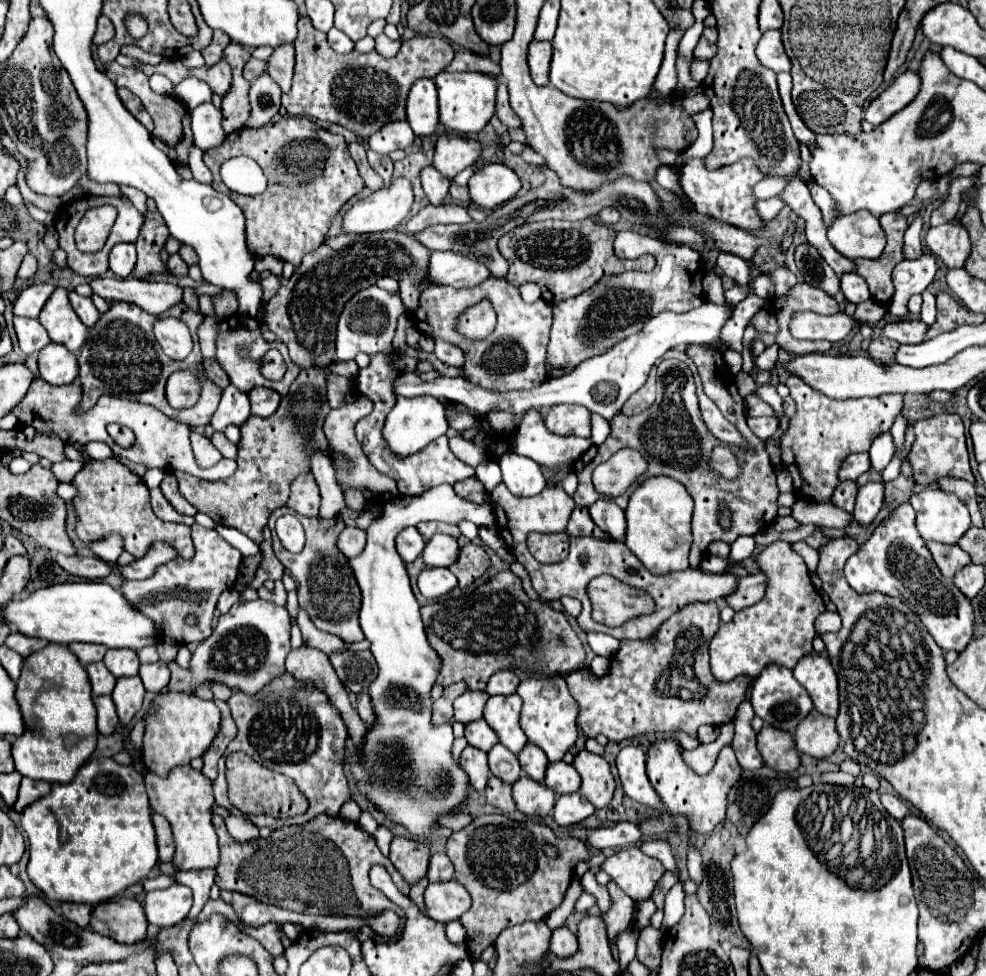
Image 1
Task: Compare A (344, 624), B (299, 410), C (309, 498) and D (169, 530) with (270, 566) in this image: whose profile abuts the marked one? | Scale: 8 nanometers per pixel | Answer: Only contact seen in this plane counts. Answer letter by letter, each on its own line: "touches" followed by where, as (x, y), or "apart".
A: touches (273, 550)
B: touches (262, 534)
C: apart
D: apart

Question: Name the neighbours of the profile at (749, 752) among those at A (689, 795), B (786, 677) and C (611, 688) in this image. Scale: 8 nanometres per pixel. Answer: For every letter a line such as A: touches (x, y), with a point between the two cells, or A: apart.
A: touches (736, 758)
B: touches (752, 706)
C: touches (736, 708)

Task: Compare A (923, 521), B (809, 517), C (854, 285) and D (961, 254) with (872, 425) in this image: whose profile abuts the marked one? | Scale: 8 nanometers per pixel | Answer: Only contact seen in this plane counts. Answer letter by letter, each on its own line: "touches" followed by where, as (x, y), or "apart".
A: apart
B: touches (812, 501)
C: apart
D: apart

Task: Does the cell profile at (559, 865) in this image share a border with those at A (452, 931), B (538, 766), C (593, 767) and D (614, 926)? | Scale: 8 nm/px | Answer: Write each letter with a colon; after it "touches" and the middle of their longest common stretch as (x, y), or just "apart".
A: touches (465, 930)
B: apart
C: apart
D: apart

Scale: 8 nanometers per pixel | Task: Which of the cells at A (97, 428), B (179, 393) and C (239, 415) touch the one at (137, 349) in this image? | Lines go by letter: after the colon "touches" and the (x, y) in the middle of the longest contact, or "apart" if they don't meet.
A: touches (129, 399)
B: touches (198, 393)
C: touches (217, 406)

